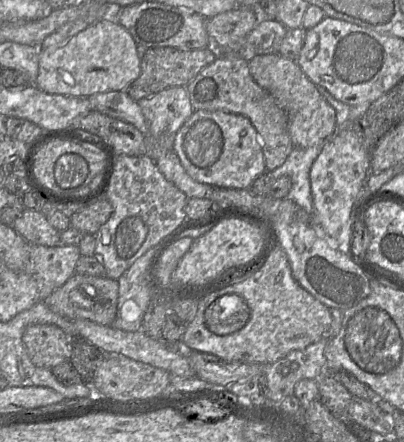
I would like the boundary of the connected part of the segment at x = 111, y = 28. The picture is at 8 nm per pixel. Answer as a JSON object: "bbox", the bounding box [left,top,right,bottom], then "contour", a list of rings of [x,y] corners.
{"bbox":[34,16,141,97],"contour":[[[113,16],[90,25],[64,44],[39,49],[39,70],[34,85],[49,94],[86,97],[125,91],[141,72],[141,59],[131,34]]]}

